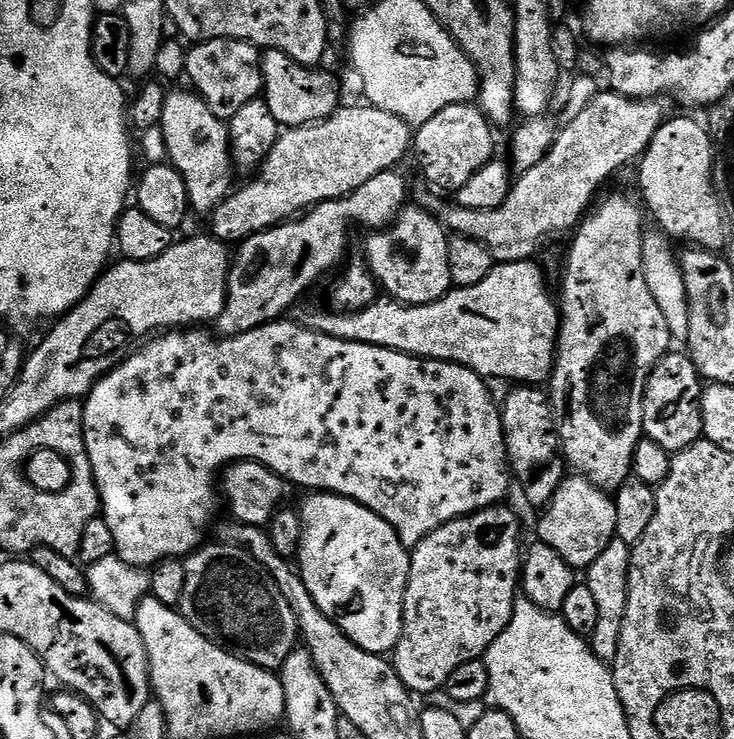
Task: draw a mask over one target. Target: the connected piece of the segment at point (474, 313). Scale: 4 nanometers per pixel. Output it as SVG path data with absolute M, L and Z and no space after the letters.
M515 260L509 264L497 263L490 270L490 274L486 274L486 278L482 278L482 282L478 282L478 286L453 287L445 296L429 304L401 304L400 301L391 298L378 298L373 304L357 312L327 311L323 312L320 308L308 308L301 316L298 316L299 323L303 324L305 328L312 328L315 332L321 332L330 338L338 338L346 342L362 342L370 346L382 346L395 352L421 356L423 360L448 360L452 364L461 364L470 370L474 370L479 376L483 376L489 381L516 380L512 382L520 386L540 386L551 380L552 367L556 365L556 345L560 343L560 309L557 301L555 299L552 301L552 296L548 293L548 280L544 277L543 270L532 260Z

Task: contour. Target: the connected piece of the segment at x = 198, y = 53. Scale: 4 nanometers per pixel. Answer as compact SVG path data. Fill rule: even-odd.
M206 40L188 48L187 79L192 79L191 87L195 89L199 97L206 102L206 106L216 117L222 121L229 121L246 106L246 102L257 99L263 93L264 79L262 78L262 66L260 58L262 52L255 44L245 40Z

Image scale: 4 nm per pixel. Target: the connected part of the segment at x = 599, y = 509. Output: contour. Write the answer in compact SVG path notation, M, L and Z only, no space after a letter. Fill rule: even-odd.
M579 474L565 475L564 480L558 486L554 498L545 504L539 513L535 535L538 534L539 543L550 546L550 550L555 550L565 562L574 570L587 570L597 558L610 546L610 542L616 539L616 527L618 526L618 510L615 499L603 488L599 488L594 482Z

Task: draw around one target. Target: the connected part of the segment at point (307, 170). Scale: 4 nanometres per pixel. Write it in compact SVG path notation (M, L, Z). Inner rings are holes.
M341 106L329 120L281 131L268 157L259 165L257 176L245 188L229 192L210 213L211 235L236 246L252 235L291 221L313 205L349 196L376 174L400 166L414 144L413 125L398 118L398 114L363 107Z

